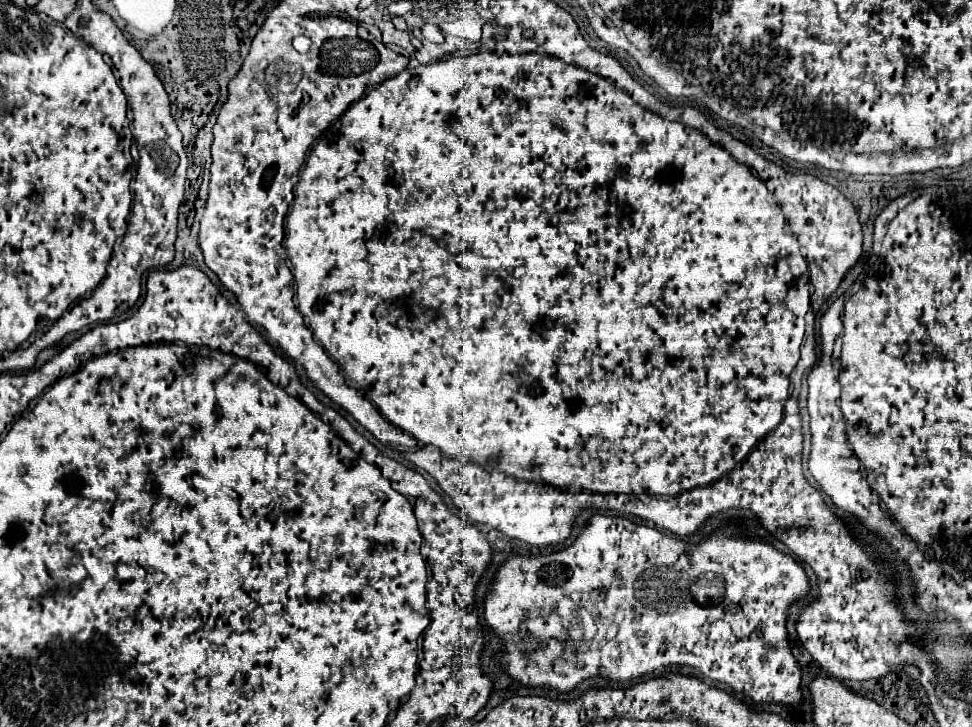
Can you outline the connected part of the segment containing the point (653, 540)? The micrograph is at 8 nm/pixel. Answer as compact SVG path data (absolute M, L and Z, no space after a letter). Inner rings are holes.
M593 515L589 525L581 531L581 535L575 539L575 543L559 553L551 553L551 555L543 555L543 557L523 557L523 555L511 555L505 565L499 567L497 571L497 579L491 585L491 593L485 599L485 621L487 625L497 633L503 635L505 639L505 655L501 655L501 663L505 673L509 673L513 679L519 681L525 686L546 686L556 691L571 691L575 689L573 683L581 683L583 679L591 679L591 677L607 677L613 681L631 681L635 677L641 675L649 675L655 671L671 671L677 665L679 667L697 667L699 673L707 679L713 681L723 681L727 685L733 687L735 693L743 693L747 697L751 697L757 703L783 703L783 705L797 705L801 701L801 667L795 661L791 649L789 649L789 639L787 639L787 629L785 629L785 619L787 619L787 611L789 605L793 601L797 601L799 597L805 597L809 591L809 579L805 569L793 561L789 555L783 555L781 551L773 549L769 543L765 541L749 541L749 539L741 539L735 531L735 527L723 527L721 531L713 533L711 539L707 539L705 543L699 545L687 545L679 539L667 539L661 531L647 527L647 525L635 525L629 519L621 519L621 517L605 517L605 515ZM531 611L531 615L541 615L541 613L557 613L563 619L563 627L567 629L567 639L569 641L561 641L563 643L563 655L559 659L555 659L551 663L551 669L543 672L537 664L525 657L525 649L519 649L517 643L525 643L525 637L519 637L519 627L521 627L521 619L527 617L527 613Z

